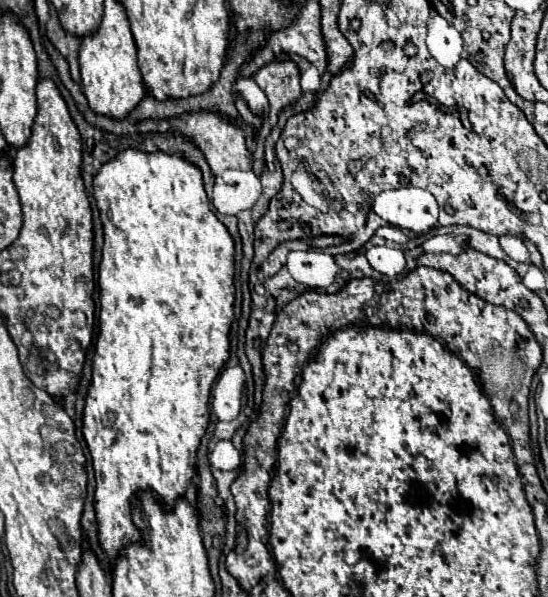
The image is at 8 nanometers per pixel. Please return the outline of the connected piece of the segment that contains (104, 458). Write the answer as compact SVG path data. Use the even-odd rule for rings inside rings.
M135 148L121 150L115 158L107 160L93 178L93 196L97 202L97 208L101 210L101 222L103 222L103 260L99 264L99 302L101 302L101 314L99 314L99 336L95 344L95 356L93 356L93 380L91 388L85 400L85 416L83 416L83 434L87 440L87 446L93 456L93 468L95 468L95 510L99 520L99 540L107 554L107 560L113 564L119 556L119 550L131 542L141 540L141 532L135 528L131 520L131 496L139 490L153 488L165 502L165 508L171 510L175 500L179 496L185 496L187 482L195 474L195 454L201 442L201 436L207 430L209 424L209 394L211 384L215 382L219 370L229 358L229 330L233 322L233 302L235 302L235 244L229 234L229 230L223 226L223 222L217 220L217 216L209 208L209 200L203 188L203 176L201 170L191 164L183 154L167 154L167 152L143 152Z

